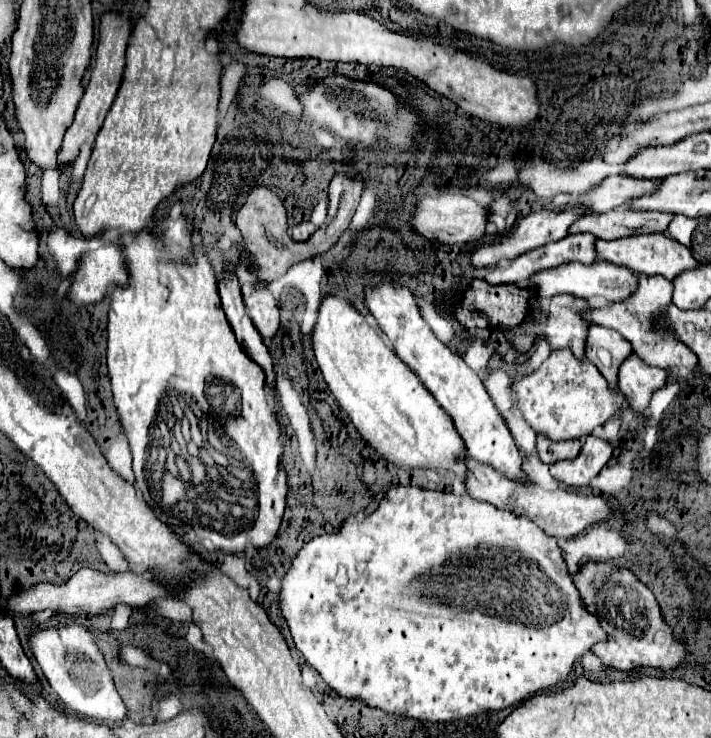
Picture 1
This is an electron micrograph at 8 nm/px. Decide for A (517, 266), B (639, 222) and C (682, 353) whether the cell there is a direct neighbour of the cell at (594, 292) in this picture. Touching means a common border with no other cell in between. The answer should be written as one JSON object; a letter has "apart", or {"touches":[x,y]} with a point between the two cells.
{"A":{"touches":[557,266]},"B":"apart","C":{"touches":[617,301]}}

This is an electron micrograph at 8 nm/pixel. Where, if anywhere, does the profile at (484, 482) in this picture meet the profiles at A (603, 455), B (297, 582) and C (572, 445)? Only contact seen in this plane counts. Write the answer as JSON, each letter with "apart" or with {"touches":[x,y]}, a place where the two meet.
{"A":{"touches":[563,483]},"B":{"touches":[514,514]},"C":{"touches":[540,459]}}

